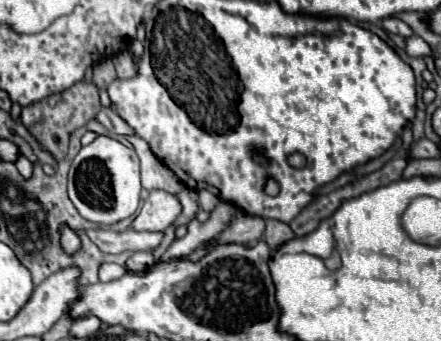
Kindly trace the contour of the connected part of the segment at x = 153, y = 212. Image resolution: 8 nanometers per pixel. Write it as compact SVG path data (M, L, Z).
M152 190L148 200L144 200L140 212L130 224L130 230L134 232L164 232L178 214L182 212L182 206L174 194L168 194L164 190Z

